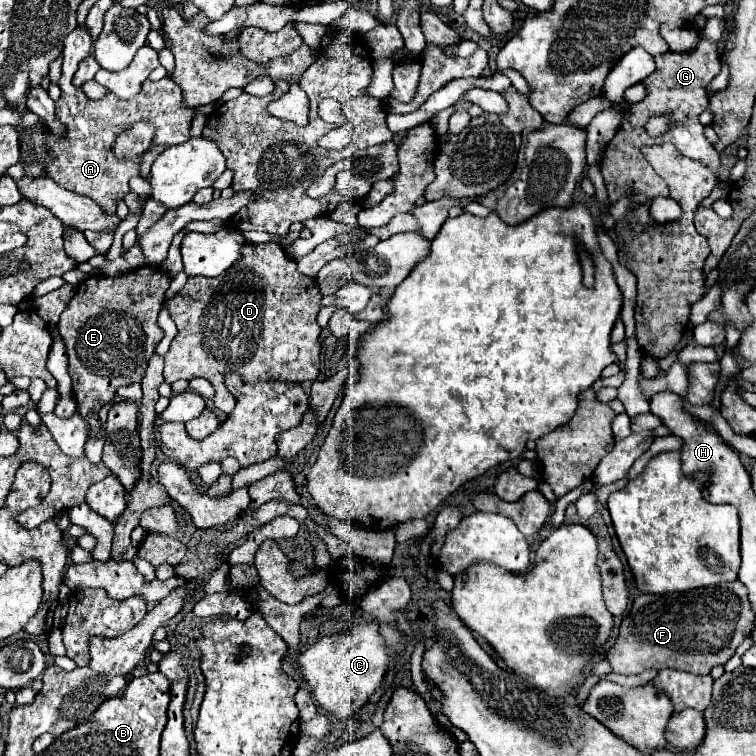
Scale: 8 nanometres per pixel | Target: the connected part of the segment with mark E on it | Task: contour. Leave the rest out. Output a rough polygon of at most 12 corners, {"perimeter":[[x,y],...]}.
{"perimeter":[[92,275],[60,315],[78,411],[142,381],[170,277]]}

